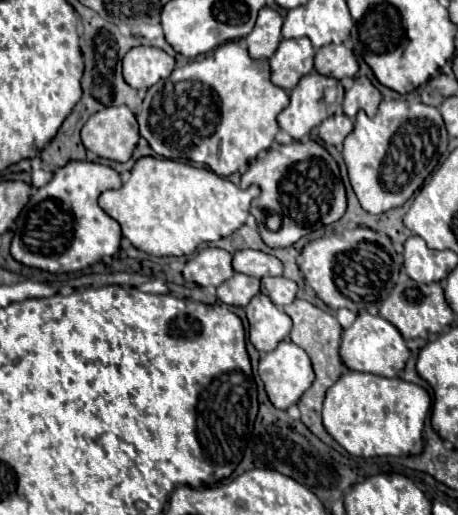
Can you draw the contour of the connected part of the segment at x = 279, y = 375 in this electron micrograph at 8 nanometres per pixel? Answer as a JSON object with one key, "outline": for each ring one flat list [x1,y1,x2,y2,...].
{"outline":[[283,340,273,352,265,354,259,362,259,376,265,382,267,396,275,408,287,410,291,404,297,404,299,398,305,394,305,390,311,388,315,374,311,368,311,360,303,348,293,344,291,340]]}

